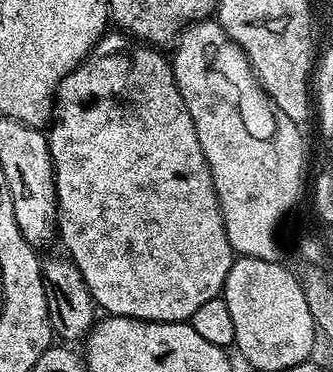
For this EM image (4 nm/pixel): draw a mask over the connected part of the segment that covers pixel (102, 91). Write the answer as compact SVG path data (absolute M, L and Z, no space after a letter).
M108 33L96 42L91 53L77 68L73 68L62 78L59 90L55 93L55 101L57 105L49 126L47 143L51 149L51 163L55 169L57 238L60 243L63 241L64 248L68 250L64 251L81 272L91 293L91 299L100 311L111 316L140 318L150 322L188 321L193 312L197 312L197 308L205 304L205 300L213 300L222 295L223 285L229 276L229 268L233 261L233 251L229 244L229 236L225 232L213 176L209 172L205 152L201 152L201 140L197 138L197 128L193 128L193 116L189 116L189 108L185 108L185 100L181 100L181 92L177 88L177 80L173 76L168 55L126 33Z

